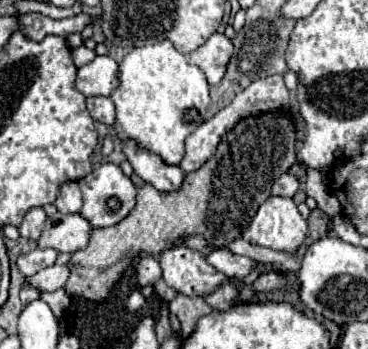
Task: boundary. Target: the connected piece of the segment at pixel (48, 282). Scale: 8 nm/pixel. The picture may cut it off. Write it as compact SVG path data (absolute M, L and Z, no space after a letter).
M52 265L52 267L46 267L44 271L38 271L32 277L26 277L24 285L30 285L38 291L56 291L56 289L64 287L68 275L70 275L70 271L66 265Z

